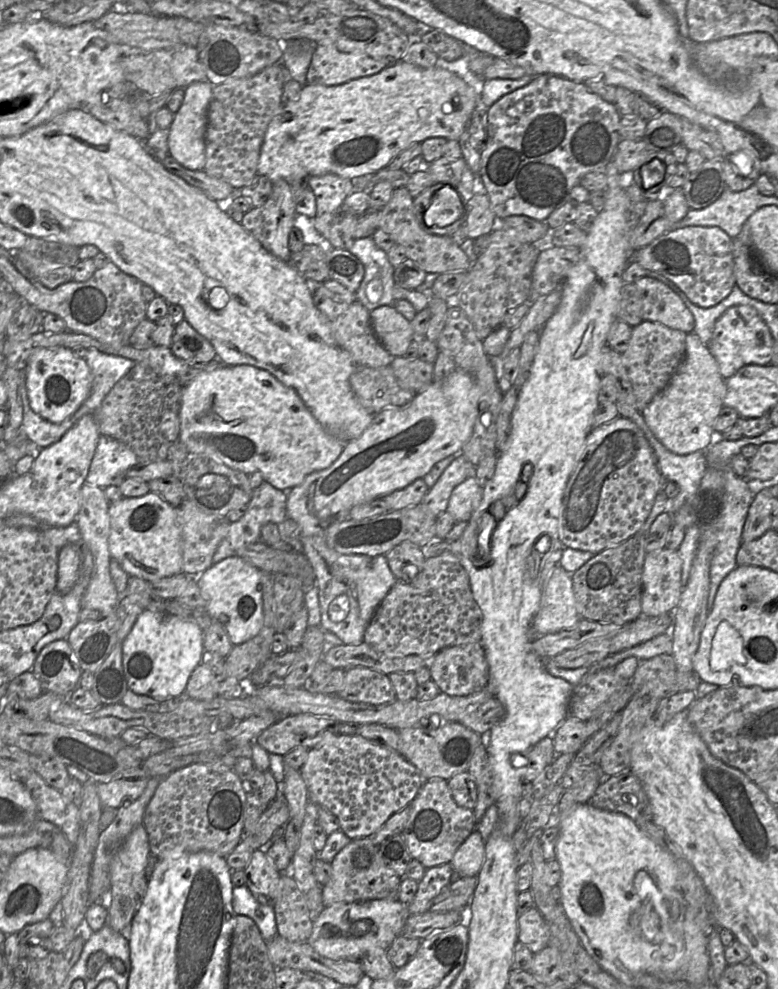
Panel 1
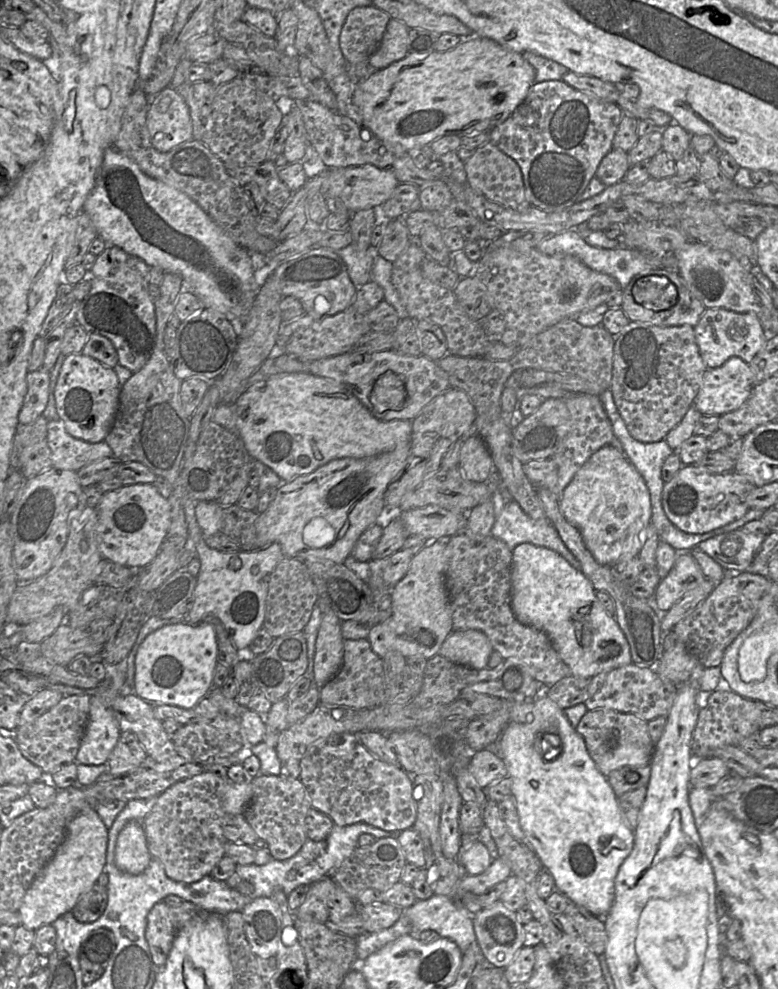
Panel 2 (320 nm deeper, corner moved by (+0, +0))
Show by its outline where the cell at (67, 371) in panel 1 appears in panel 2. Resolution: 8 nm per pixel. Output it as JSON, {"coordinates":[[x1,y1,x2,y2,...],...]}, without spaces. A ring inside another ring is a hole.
{"coordinates":[[83,353,67,355,54,389,56,412,66,432,89,443,104,441,118,410,120,391,121,385,113,368]]}

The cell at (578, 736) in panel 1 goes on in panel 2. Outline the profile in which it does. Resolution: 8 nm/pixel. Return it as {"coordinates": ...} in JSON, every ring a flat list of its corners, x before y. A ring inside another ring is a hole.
{"coordinates":[[609,708,588,710,575,728,584,738,589,755,604,776,623,766,644,766,651,761,655,744,648,731,648,721,634,713]]}

